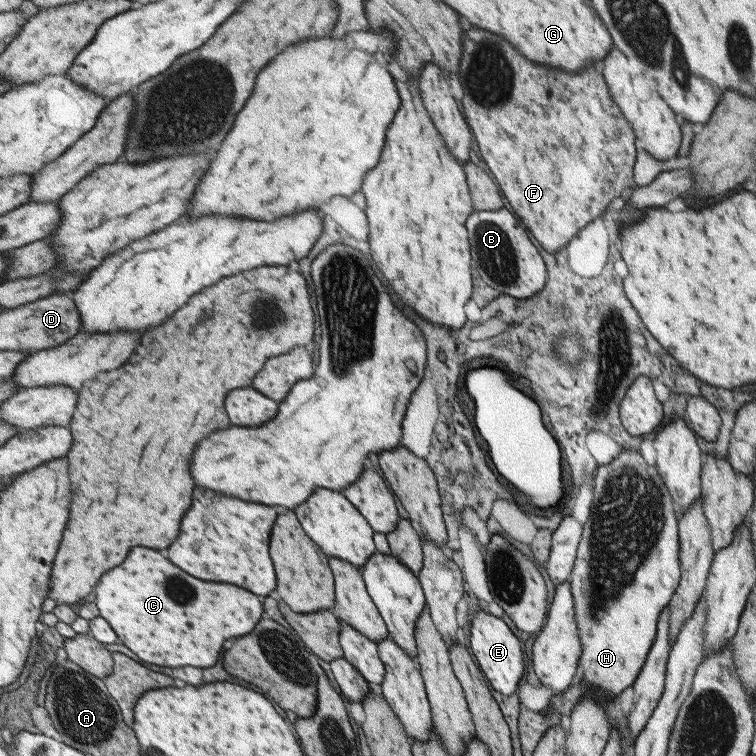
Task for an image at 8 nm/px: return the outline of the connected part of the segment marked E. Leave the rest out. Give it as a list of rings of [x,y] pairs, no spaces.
[[[477,611],[471,619],[469,648],[474,652],[478,665],[492,684],[493,690],[503,696],[512,696],[523,676],[523,652],[519,648],[519,640],[511,634],[507,625],[490,613]]]

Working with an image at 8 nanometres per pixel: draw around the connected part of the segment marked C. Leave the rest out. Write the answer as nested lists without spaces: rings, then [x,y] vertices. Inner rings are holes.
[[[145,546],[133,550],[129,558],[113,568],[97,586],[95,603],[101,610],[101,616],[106,618],[123,644],[139,654],[141,660],[179,668],[179,666],[197,666],[197,668],[211,668],[219,662],[223,654],[223,644],[229,638],[239,638],[255,630],[259,620],[263,618],[263,602],[257,594],[223,582],[203,582],[193,578],[179,566],[175,566],[169,558],[159,554],[157,550],[149,550]]]

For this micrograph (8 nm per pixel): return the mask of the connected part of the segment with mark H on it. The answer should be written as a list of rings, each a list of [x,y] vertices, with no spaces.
[[[624,449],[609,464],[598,466],[593,479],[591,520],[582,524],[581,538],[570,572],[572,594],[577,594],[577,622],[585,634],[582,680],[593,684],[601,696],[613,698],[634,684],[655,639],[660,612],[668,606],[680,579],[677,517],[671,494],[655,465],[643,461],[639,451]]]

